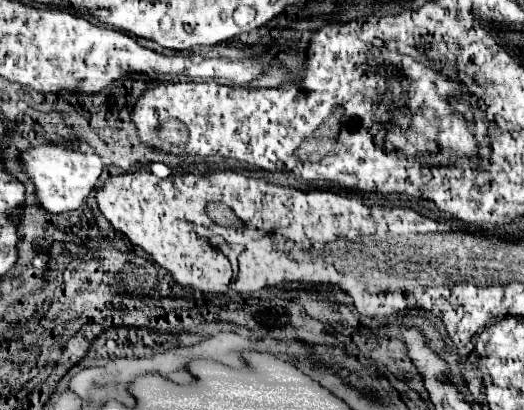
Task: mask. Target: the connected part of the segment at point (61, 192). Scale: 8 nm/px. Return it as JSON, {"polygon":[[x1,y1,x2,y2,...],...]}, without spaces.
{"polygon":[[57,145,27,149,21,155,21,161,23,161,25,173,33,179,33,183,37,187,37,203,51,213,79,209,85,203,85,199,89,197,89,193,95,189,97,179,103,169,99,155,95,155,91,151,81,153,79,149,57,147]]}

